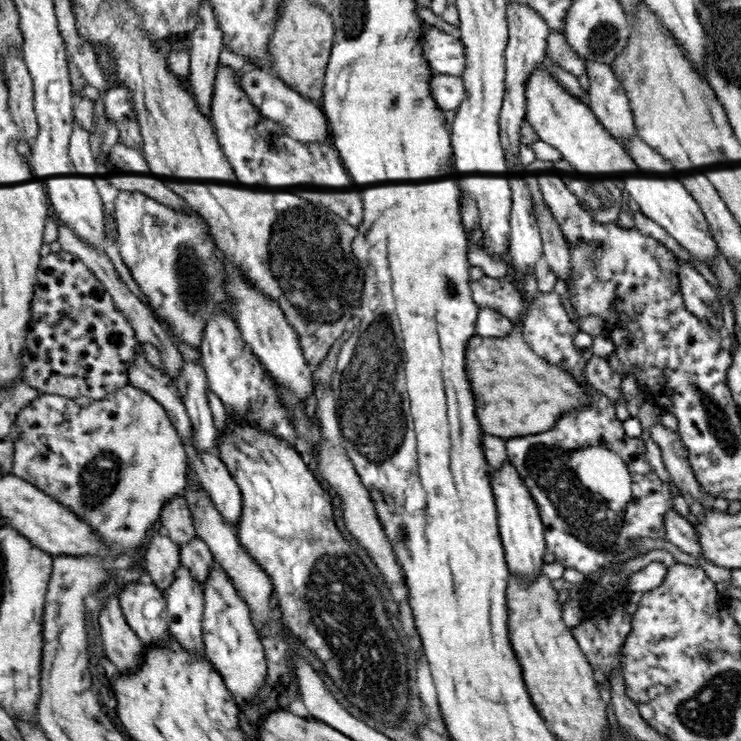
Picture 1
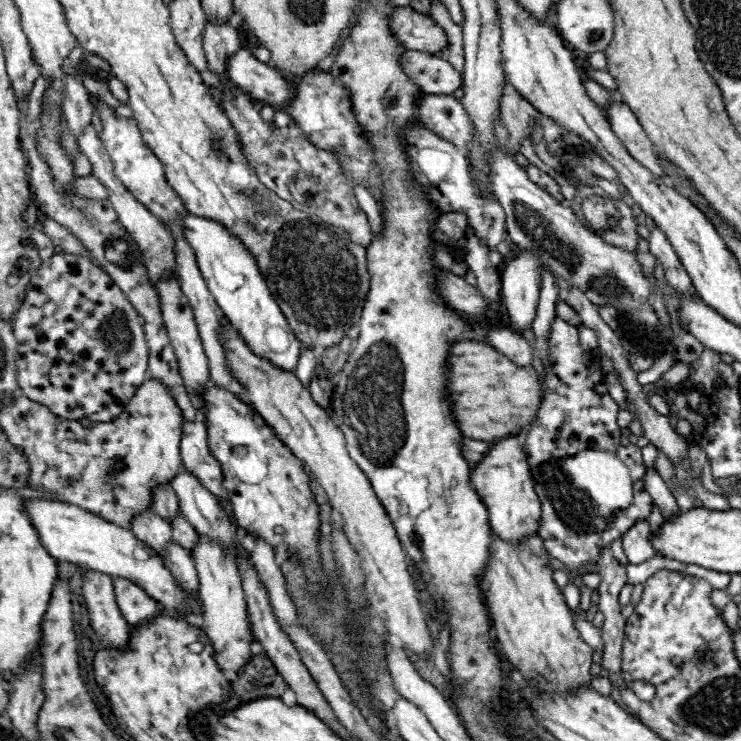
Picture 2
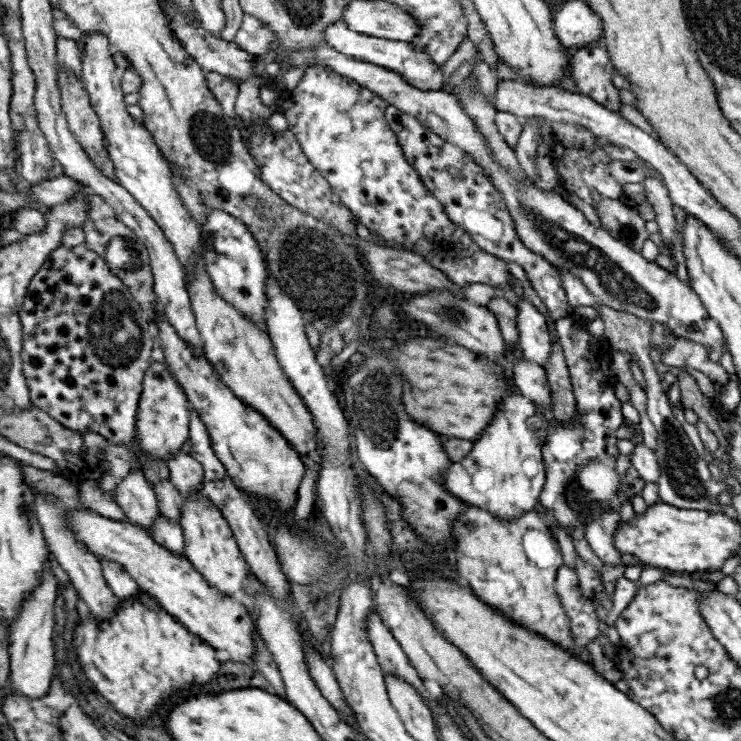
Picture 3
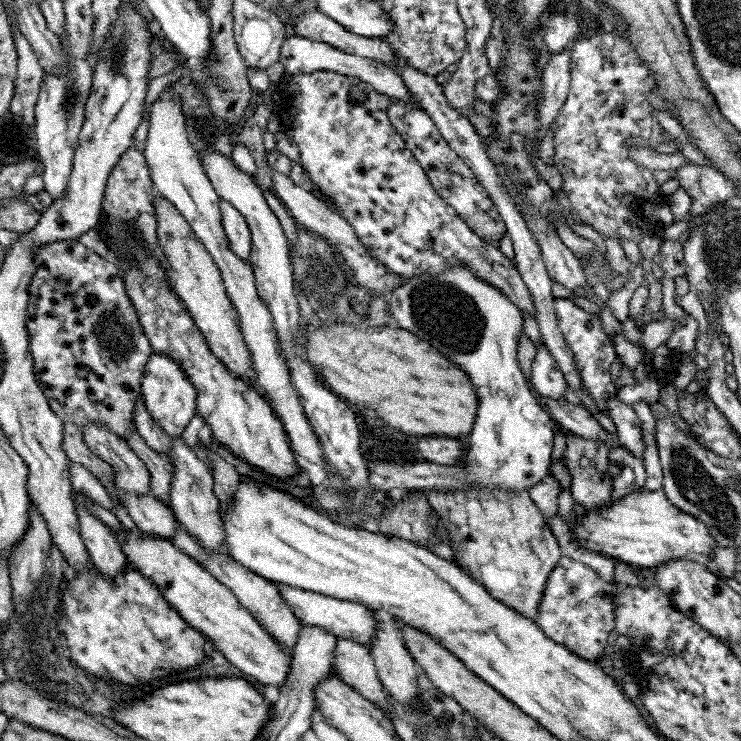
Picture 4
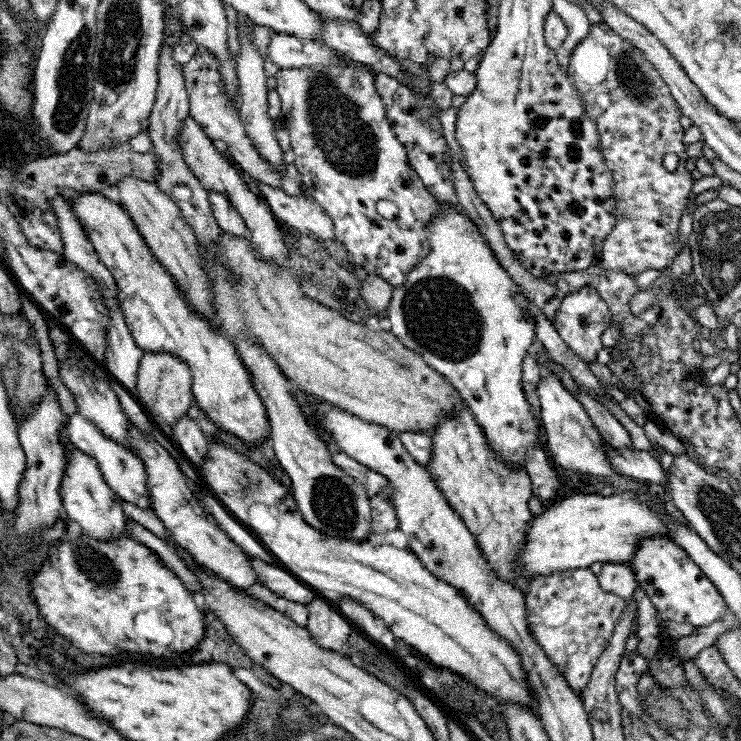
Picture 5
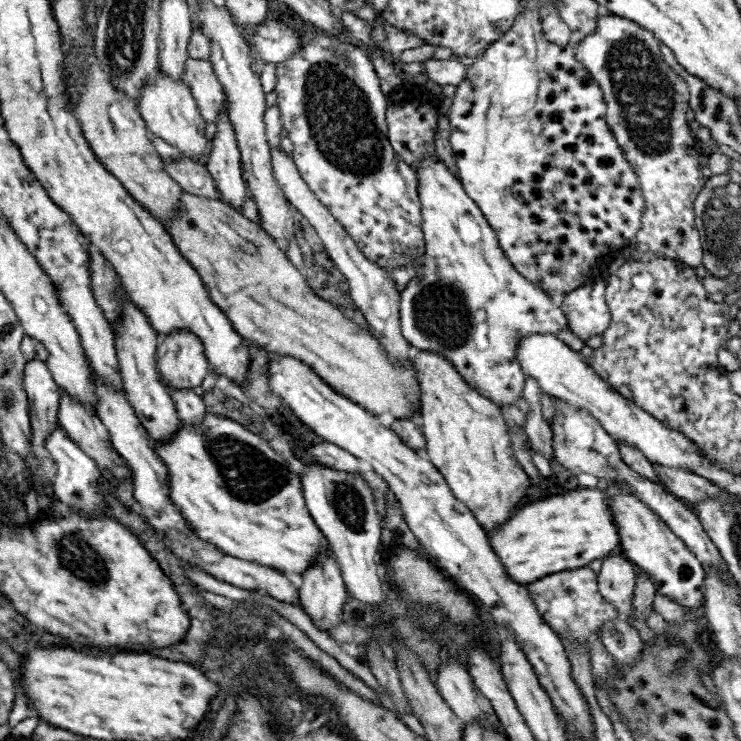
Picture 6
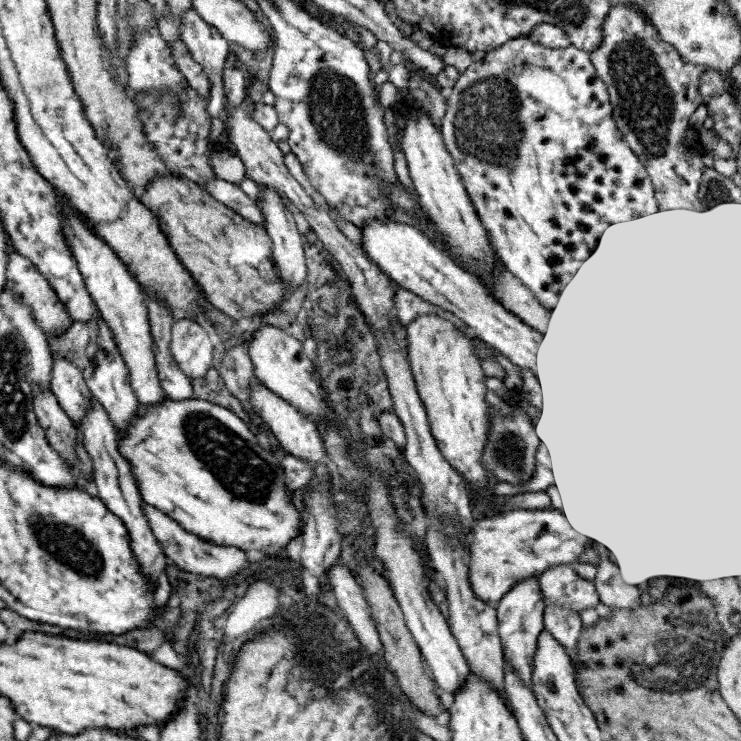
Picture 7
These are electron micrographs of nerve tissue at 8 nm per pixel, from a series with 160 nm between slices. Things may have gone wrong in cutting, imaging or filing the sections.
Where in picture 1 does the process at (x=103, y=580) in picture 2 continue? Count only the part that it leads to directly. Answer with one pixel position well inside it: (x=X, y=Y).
(x=123, y=649)

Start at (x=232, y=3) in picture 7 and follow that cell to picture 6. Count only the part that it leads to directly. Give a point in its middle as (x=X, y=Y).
(x=275, y=42)

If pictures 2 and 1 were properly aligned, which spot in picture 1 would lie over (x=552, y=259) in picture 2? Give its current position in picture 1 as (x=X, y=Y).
(x=551, y=249)

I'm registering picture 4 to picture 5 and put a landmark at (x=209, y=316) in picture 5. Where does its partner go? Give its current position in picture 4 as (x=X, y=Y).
(x=215, y=310)

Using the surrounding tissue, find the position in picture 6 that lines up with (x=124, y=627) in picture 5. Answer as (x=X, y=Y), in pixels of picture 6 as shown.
(x=119, y=632)

